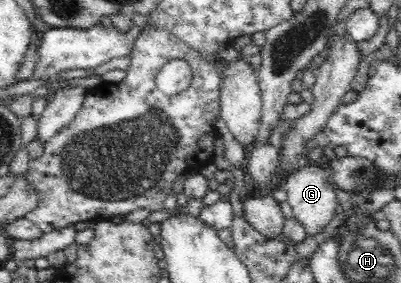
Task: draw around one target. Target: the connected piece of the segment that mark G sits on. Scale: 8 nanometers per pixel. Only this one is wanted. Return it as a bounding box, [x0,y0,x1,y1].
[283,155,337,237]

